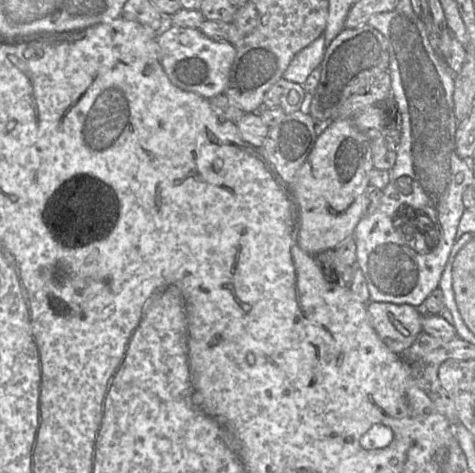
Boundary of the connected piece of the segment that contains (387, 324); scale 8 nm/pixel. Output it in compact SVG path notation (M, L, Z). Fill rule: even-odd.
M367 303L374 330L386 346L398 355L409 348L423 331L421 309L409 304Z

